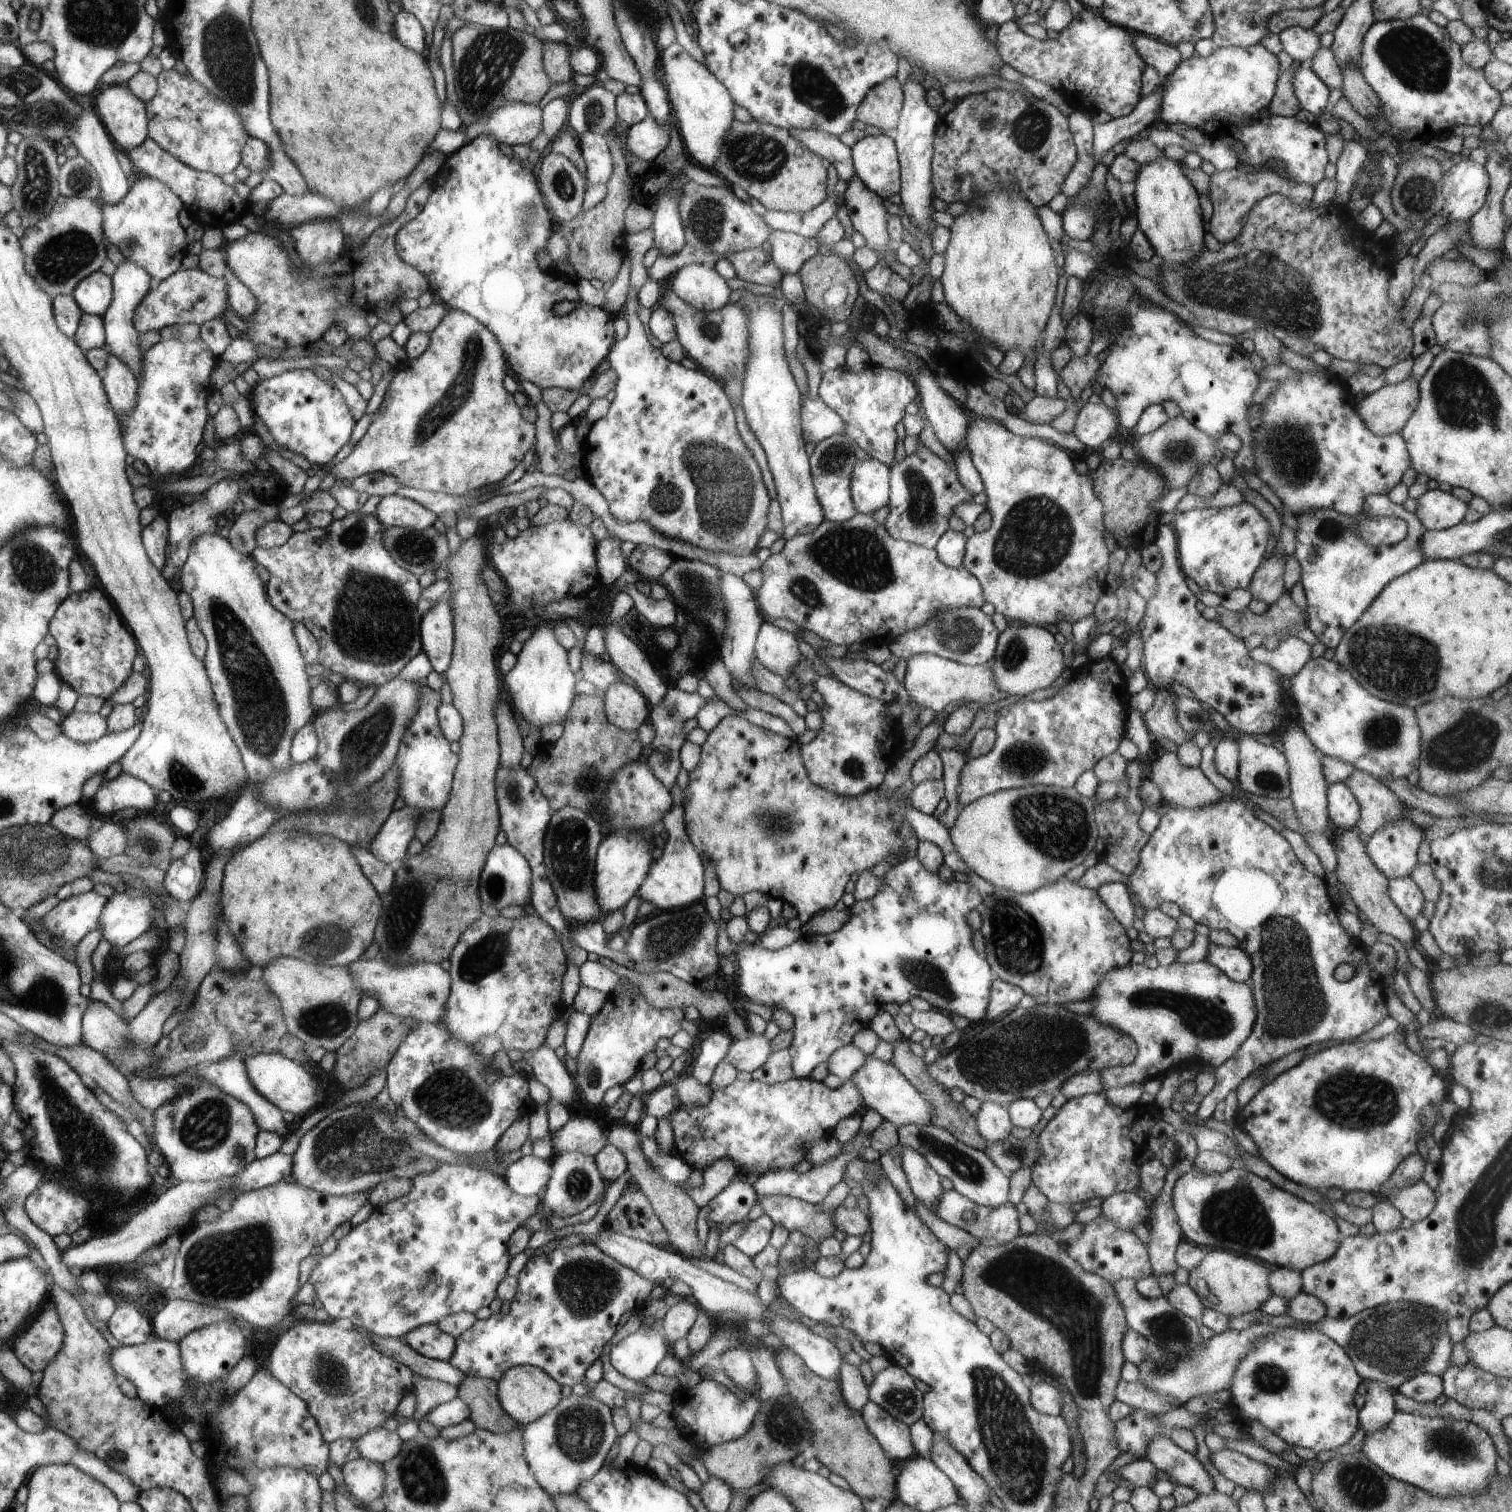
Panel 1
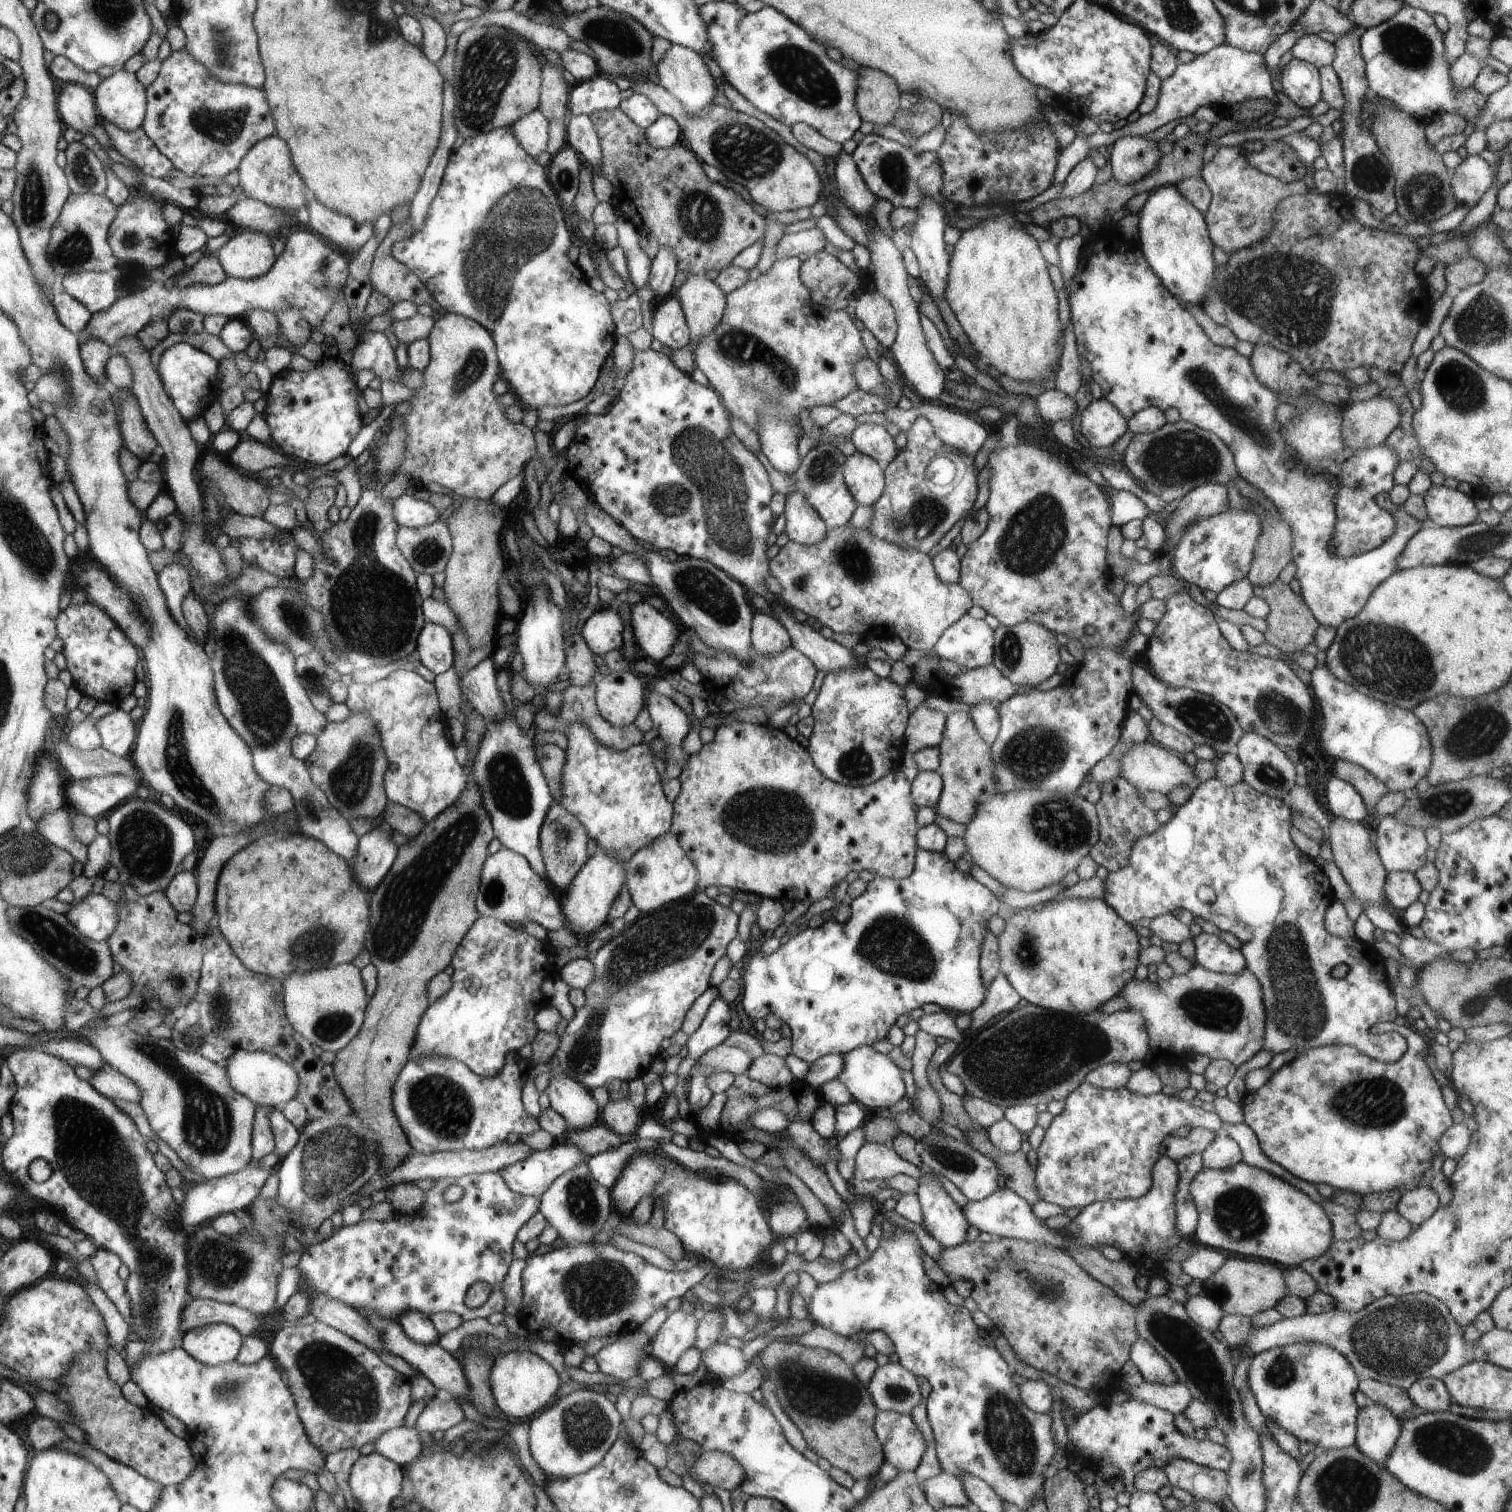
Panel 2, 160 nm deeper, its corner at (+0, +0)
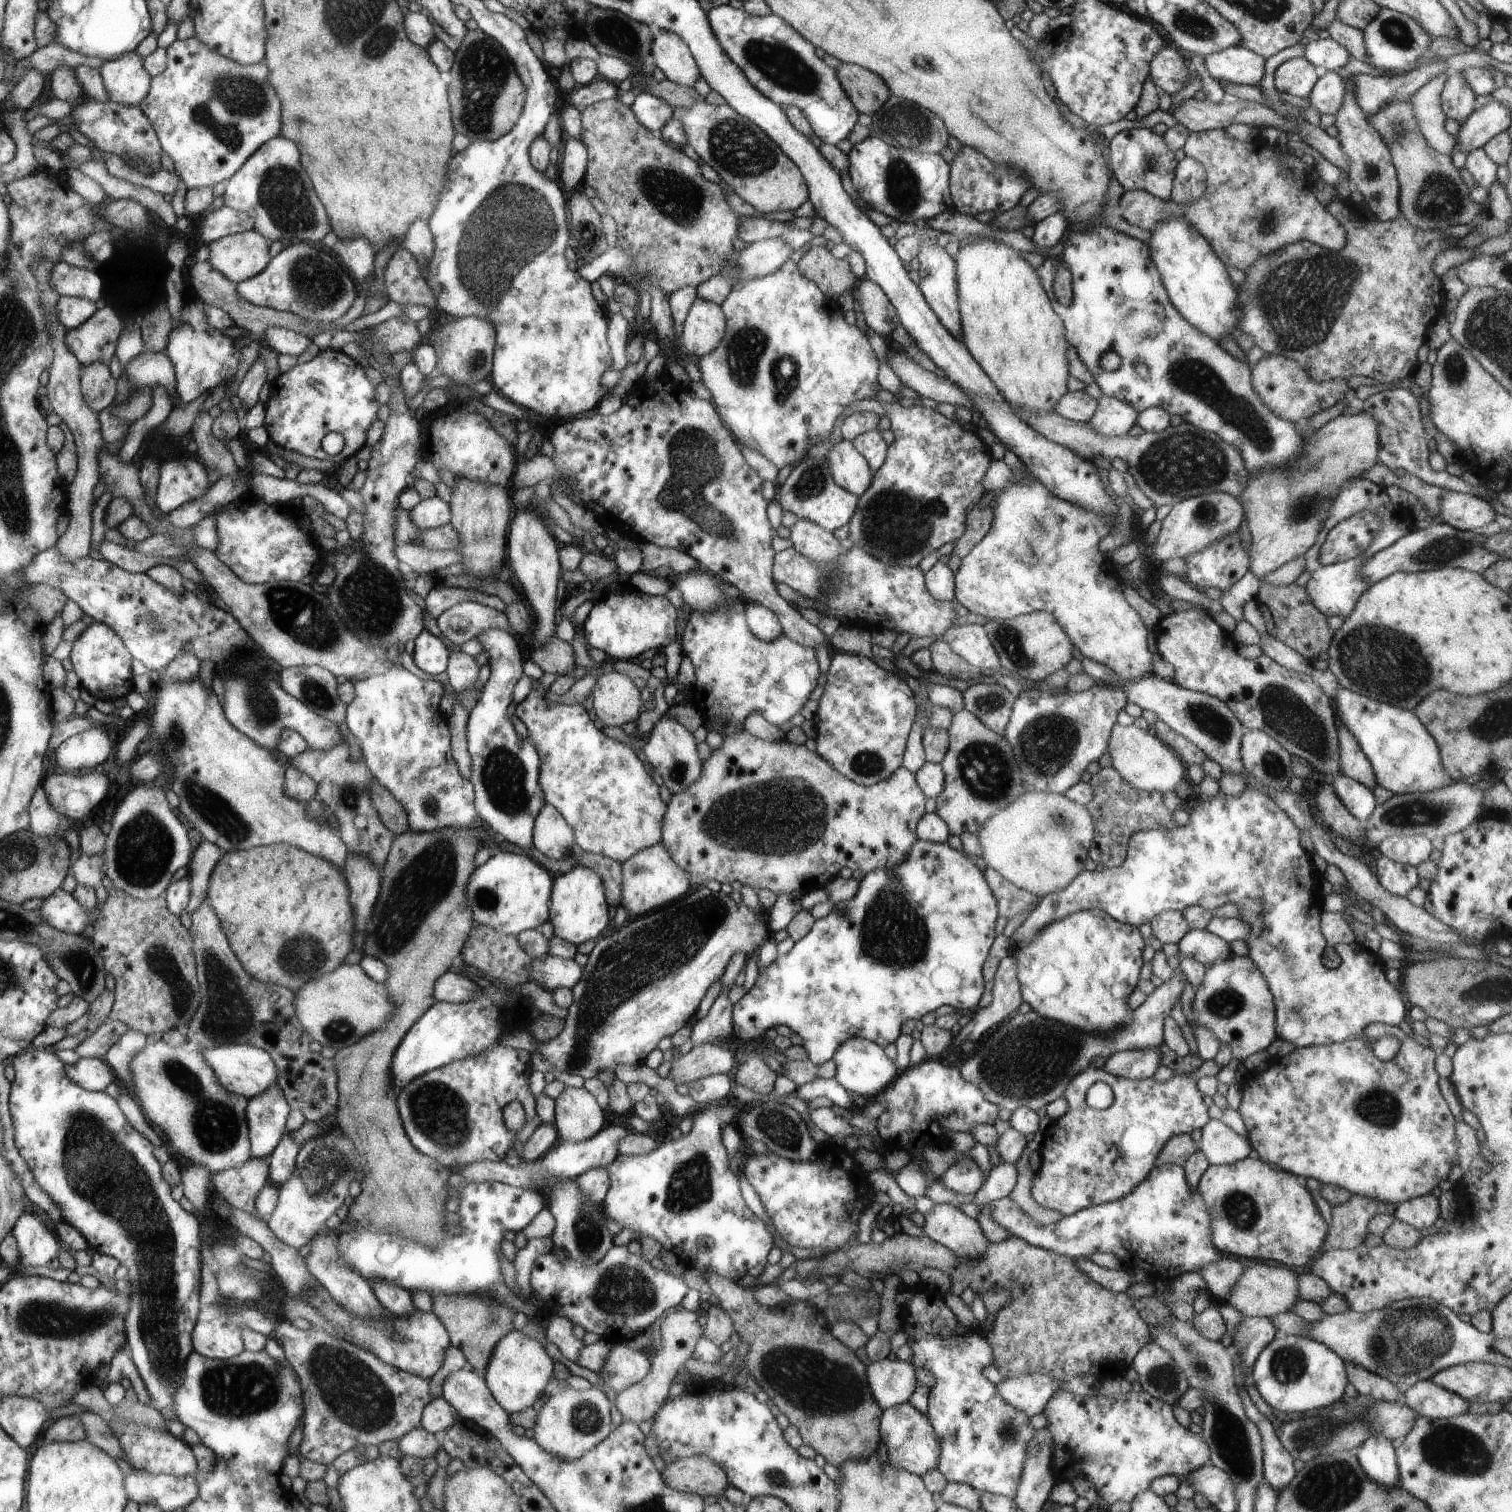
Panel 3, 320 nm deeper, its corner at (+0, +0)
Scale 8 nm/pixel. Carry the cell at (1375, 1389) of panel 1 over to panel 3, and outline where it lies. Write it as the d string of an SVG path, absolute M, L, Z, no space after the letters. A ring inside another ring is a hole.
M1381 1434L1369 1436L1355 1454L1364 1474L1372 1481L1388 1489L1399 1486L1397 1454L1387 1438Z

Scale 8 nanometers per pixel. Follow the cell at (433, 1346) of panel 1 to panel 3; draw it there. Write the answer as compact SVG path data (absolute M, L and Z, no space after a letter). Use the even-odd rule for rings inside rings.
M378 1279L372 1281L370 1286L384 1309L391 1312L392 1316L409 1315L416 1308L409 1290L398 1284Z

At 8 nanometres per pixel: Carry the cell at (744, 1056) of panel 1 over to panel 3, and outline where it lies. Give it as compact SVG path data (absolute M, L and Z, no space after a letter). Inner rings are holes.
M712 1043L694 1046L690 1052L674 1056L668 1078L674 1085L689 1084L707 1076L728 1074L734 1066L735 1052Z

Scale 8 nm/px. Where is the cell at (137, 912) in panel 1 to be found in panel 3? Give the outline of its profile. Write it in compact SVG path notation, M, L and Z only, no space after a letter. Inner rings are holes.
M62 888L43 899L38 912L46 924L68 934L78 936L90 924L85 908Z

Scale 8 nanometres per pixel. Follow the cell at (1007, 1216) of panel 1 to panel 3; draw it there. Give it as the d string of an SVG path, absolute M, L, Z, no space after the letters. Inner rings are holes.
M1180 1165L1154 1166L1146 1178L1121 1199L1092 1205L1074 1214L1063 1216L1054 1224L1042 1226L1035 1223L1009 1196L992 1204L991 1213L994 1220L1004 1226L1011 1235L1031 1245L1071 1259L1090 1259L1095 1252L1110 1252L1128 1270L1142 1268L1154 1279L1158 1278L1165 1282L1190 1271L1199 1271L1221 1259L1220 1251L1213 1246L1209 1206L1197 1189L1189 1185L1185 1171Z

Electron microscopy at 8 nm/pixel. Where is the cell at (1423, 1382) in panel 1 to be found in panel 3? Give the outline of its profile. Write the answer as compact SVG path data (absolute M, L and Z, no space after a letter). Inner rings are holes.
M1418 1381L1404 1392L1405 1403L1418 1415L1431 1419L1449 1419L1469 1412L1471 1402L1430 1382Z

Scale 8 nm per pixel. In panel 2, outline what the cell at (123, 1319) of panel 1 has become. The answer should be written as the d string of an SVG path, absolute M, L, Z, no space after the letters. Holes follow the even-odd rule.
M97 1249L94 1256L90 1257L90 1264L92 1264L92 1268L96 1271L96 1278L98 1278L97 1285L114 1303L118 1312L124 1318L128 1318L131 1298L125 1289L126 1282L118 1275L118 1268L122 1263L116 1253L104 1249Z

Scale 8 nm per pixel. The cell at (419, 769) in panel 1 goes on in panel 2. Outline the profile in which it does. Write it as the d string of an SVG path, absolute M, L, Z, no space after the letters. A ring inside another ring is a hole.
M398 669L386 678L369 685L351 683L347 686L345 704L350 712L362 713L369 717L376 726L382 748L385 750L385 757L389 762L389 767L385 772L384 785L385 793L390 801L413 810L427 823L433 821L462 798L462 794L465 794L465 790L470 786L470 778L466 768L456 760L454 746L446 738L446 718L444 718L442 710L438 708L436 687L433 682L424 680L416 672L404 672L404 669Z

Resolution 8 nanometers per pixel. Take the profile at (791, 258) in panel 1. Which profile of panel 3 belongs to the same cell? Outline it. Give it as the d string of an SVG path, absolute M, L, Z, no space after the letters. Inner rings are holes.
M786 261L774 274L765 276L761 279L752 279L745 283L738 283L731 288L730 294L725 298L721 305L727 318L727 333L721 344L713 350L712 353L704 357L700 357L698 368L701 372L701 381L708 390L710 390L711 402L717 409L717 413L725 421L726 426L730 427L734 436L746 448L752 448L756 452L760 452L772 464L775 464L779 470L784 466L796 466L807 456L809 449L813 446L818 436L832 436L832 428L836 426L838 416L844 412L844 408L848 404L852 404L854 400L864 400L864 398L875 398L876 402L880 402L878 392L878 358L868 342L868 338L862 334L862 330L857 325L850 326L846 324L842 312L834 306L828 306L825 293L816 283L807 279L805 275L798 270L797 263L794 261Z

